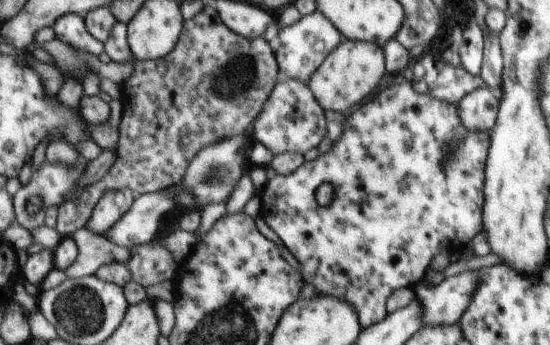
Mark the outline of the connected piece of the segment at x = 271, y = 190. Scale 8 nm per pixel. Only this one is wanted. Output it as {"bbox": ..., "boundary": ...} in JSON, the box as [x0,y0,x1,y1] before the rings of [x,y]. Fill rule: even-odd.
{"bbox":[261,80,489,328],"boundary":[[[398,80],[396,83],[378,93],[368,103],[360,105],[359,109],[345,117],[346,129],[339,139],[332,142],[330,148],[322,155],[318,155],[313,161],[306,161],[304,165],[292,175],[276,175],[268,179],[261,191],[262,217],[268,227],[282,240],[284,247],[299,262],[300,271],[305,283],[312,285],[317,293],[329,297],[346,299],[357,309],[361,328],[373,326],[382,322],[388,314],[385,303],[390,299],[398,287],[406,288],[406,285],[416,285],[416,281],[422,281],[422,275],[428,267],[428,263],[434,255],[446,251],[446,253],[460,253],[460,249],[483,229],[480,223],[480,209],[482,207],[482,171],[485,171],[485,163],[488,160],[489,133],[487,131],[466,131],[461,117],[457,112],[457,105],[445,100],[432,98],[430,95],[418,94],[414,91],[414,83]],[[327,183],[332,188],[332,198],[327,206],[318,205],[316,201],[316,189]]]}

